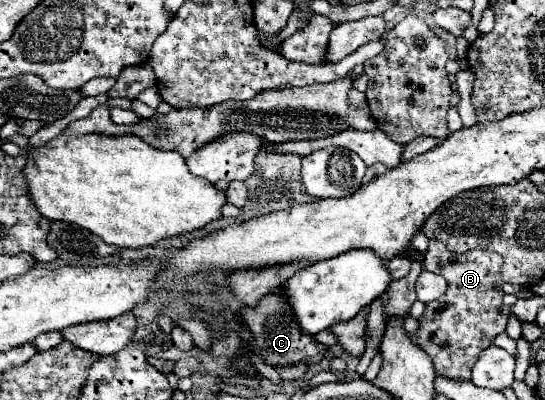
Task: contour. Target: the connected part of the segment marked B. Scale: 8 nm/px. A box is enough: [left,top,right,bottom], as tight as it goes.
[416,240,510,380]

